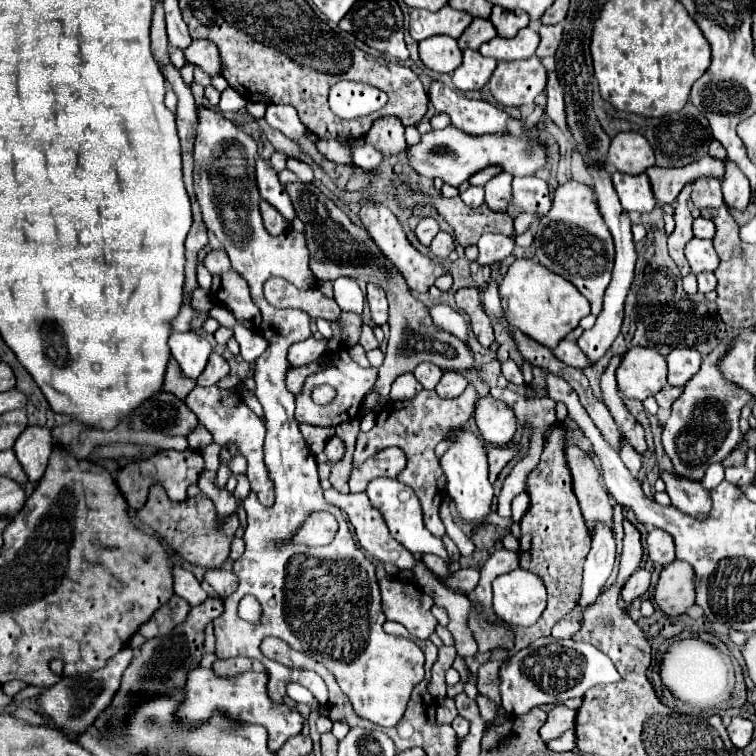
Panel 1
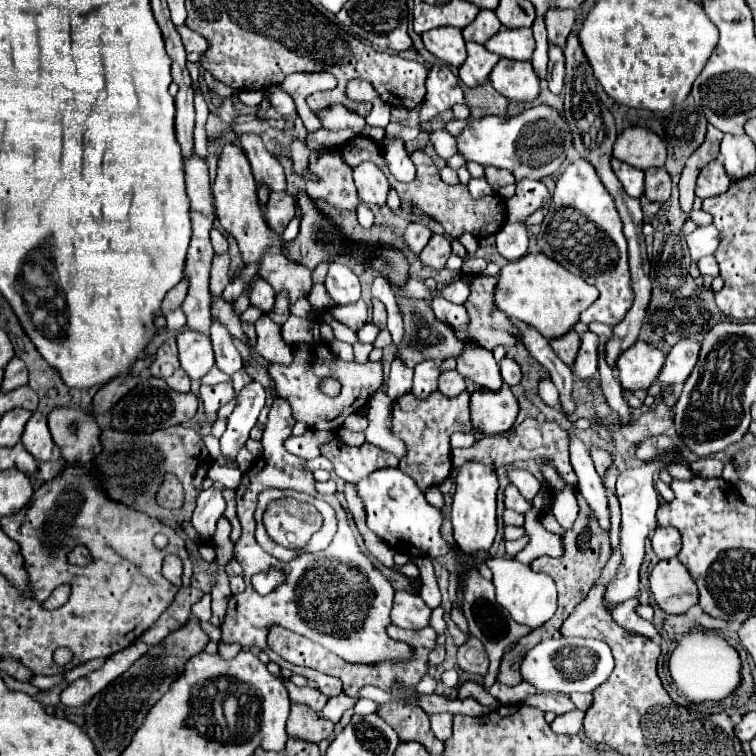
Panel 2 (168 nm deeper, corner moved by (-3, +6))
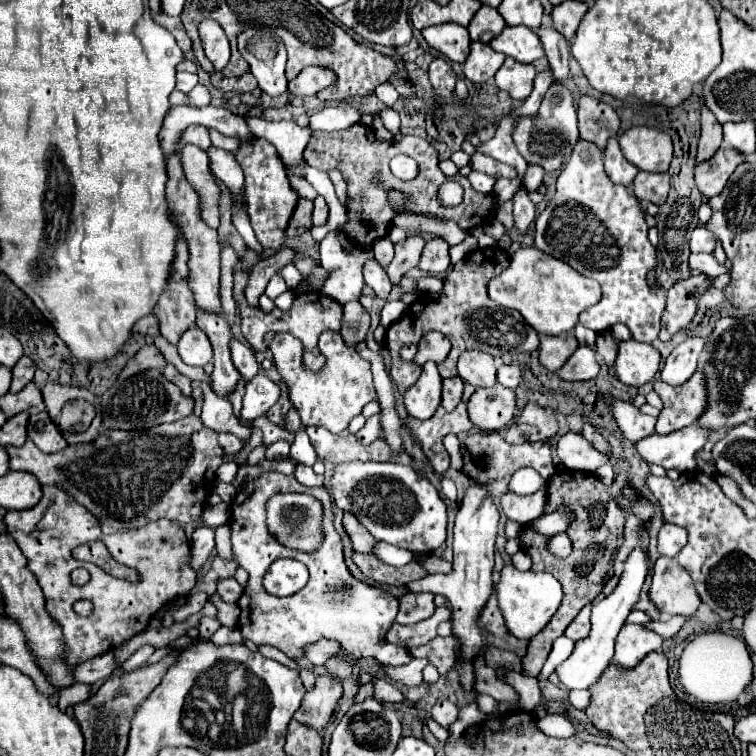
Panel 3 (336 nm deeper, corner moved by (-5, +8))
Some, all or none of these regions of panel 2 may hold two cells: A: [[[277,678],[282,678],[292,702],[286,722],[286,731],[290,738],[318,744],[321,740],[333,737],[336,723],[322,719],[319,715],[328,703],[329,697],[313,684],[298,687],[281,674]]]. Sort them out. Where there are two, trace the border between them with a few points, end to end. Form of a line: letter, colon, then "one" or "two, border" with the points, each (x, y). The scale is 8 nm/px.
A: two, border (292, 703), (300, 702), (306, 704), (318, 714)

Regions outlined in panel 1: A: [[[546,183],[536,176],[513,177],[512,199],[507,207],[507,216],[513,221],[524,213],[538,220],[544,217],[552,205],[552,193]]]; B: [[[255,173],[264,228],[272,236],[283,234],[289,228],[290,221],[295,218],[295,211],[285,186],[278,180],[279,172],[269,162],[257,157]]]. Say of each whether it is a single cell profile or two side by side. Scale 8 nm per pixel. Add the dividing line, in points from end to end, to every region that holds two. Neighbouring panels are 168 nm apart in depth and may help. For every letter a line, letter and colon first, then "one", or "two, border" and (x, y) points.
A: one
B: two, border (261, 199), (269, 202), (289, 222)

